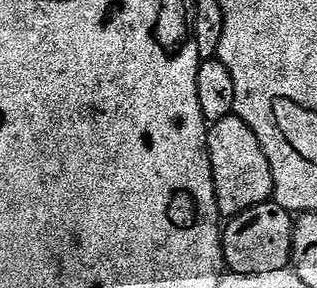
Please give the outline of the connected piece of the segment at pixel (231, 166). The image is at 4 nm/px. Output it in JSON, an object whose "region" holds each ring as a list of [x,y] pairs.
{"region":[[[232,116],[210,123],[207,131],[207,151],[213,168],[215,199],[220,215],[234,216],[262,202],[272,201],[275,192],[273,172],[257,136],[253,136],[253,128],[249,128],[245,120]]]}

